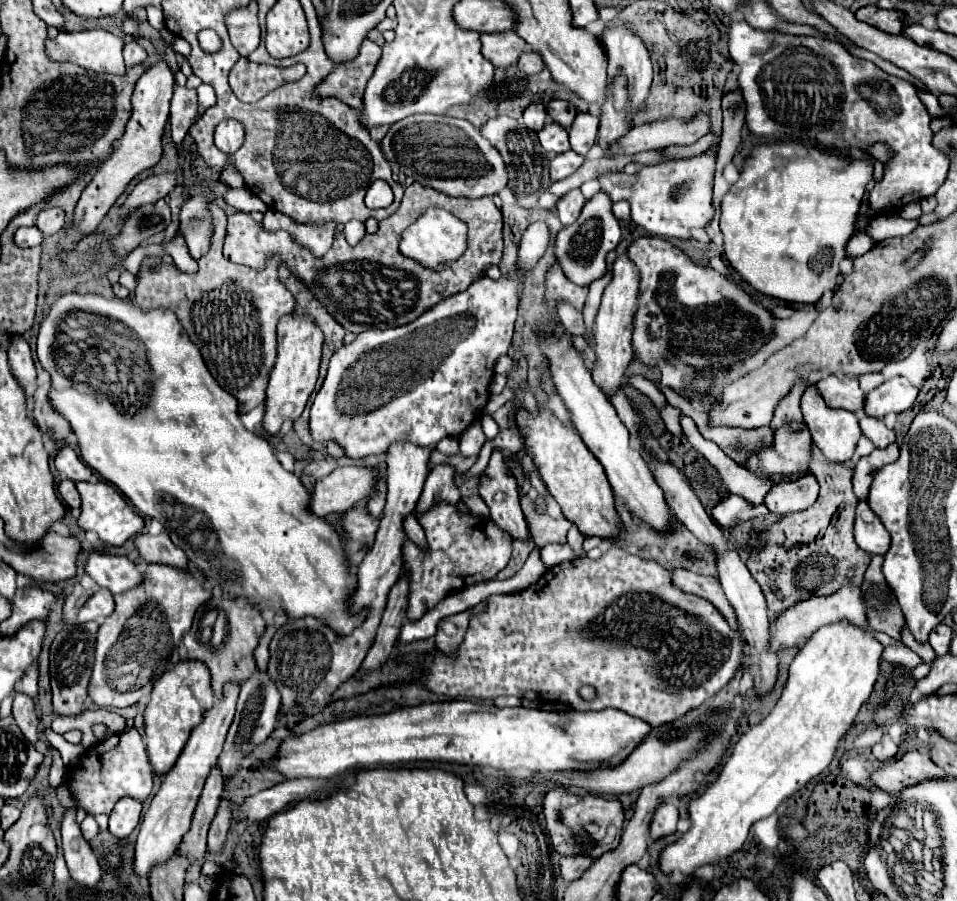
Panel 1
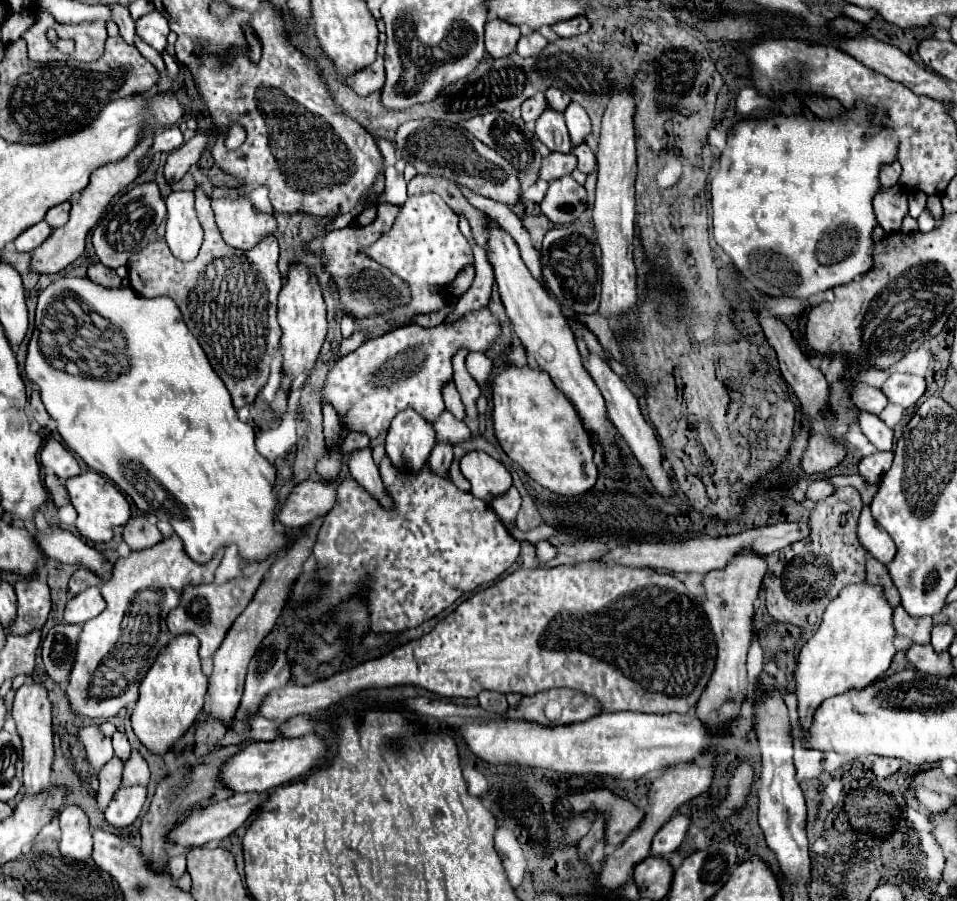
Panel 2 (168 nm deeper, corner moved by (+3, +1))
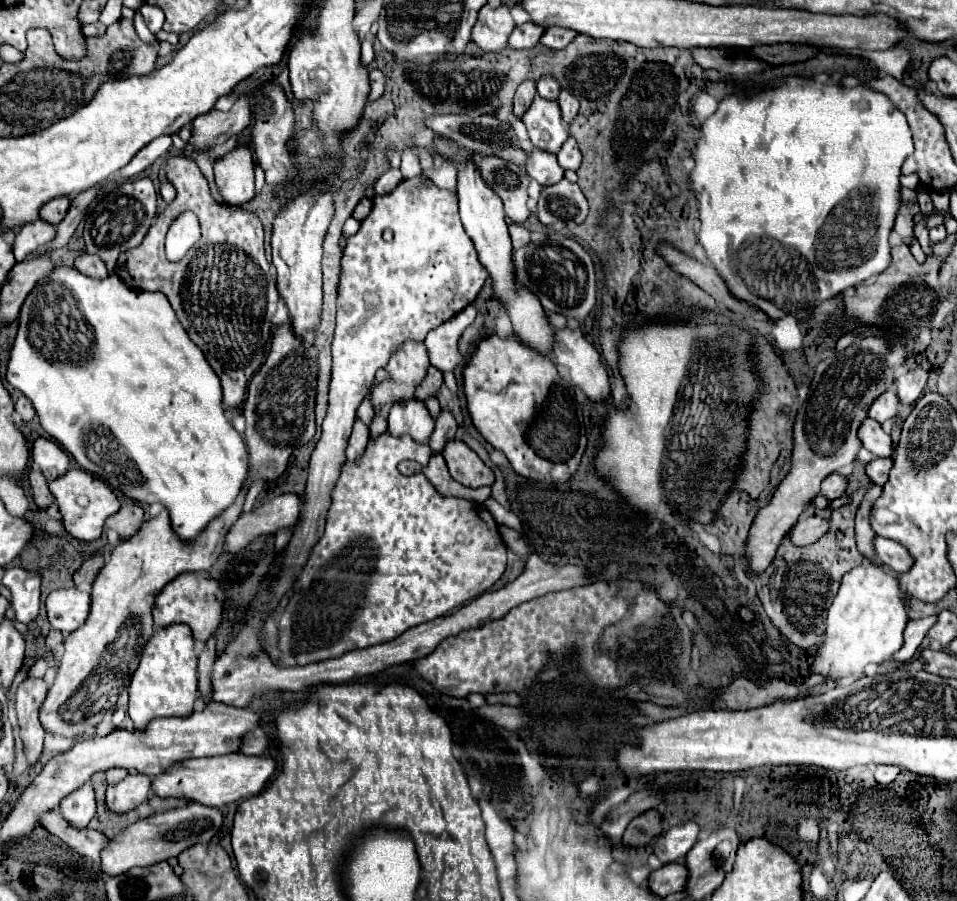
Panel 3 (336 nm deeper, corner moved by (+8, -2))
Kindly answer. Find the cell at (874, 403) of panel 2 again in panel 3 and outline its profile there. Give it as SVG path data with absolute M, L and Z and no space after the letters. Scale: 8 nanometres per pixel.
M888 388L882 396L878 396L878 400L874 400L870 406L870 418L874 418L880 424L894 418L896 412L898 412L898 396L892 388Z

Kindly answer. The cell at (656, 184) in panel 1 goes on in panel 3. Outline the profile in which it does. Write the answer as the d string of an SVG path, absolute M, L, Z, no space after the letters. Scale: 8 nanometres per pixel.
M568 138L560 152L558 152L558 164L564 168L564 170L578 170L580 164L582 164L582 154L580 154L580 148L576 144L574 138Z

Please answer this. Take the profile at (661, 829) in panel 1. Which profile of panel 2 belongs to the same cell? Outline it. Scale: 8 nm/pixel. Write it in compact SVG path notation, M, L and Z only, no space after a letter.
M685 815L671 817L671 821L667 821L667 825L663 825L663 829L655 835L651 851L655 855L665 855L665 853L677 851L681 841L685 839L685 833L687 833L689 825L691 825L691 821Z

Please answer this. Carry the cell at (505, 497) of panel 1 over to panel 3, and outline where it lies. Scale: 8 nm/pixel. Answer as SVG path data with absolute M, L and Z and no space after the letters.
M452 440L444 448L442 456L446 458L448 470L456 482L468 488L480 488L480 486L494 484L494 472L464 442Z

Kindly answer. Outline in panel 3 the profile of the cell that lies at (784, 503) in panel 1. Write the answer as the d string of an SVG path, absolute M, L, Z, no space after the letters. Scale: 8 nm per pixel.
M830 474L820 486L820 494L826 496L828 500L840 498L844 494L844 490L846 490L846 478L842 474Z

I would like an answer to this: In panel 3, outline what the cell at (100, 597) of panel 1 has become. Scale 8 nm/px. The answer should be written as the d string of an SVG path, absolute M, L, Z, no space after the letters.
M78 588L54 590L46 598L46 612L56 630L70 634L86 622L86 616L90 614L90 594Z

